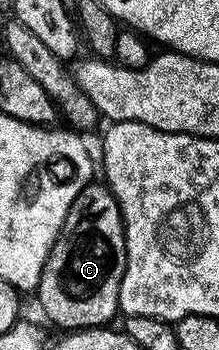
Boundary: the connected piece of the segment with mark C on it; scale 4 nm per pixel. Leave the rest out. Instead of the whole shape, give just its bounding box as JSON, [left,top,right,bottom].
[38,181,128,333]

